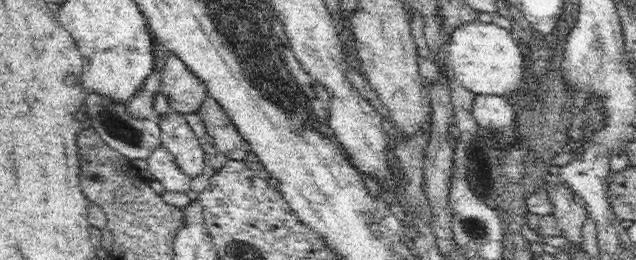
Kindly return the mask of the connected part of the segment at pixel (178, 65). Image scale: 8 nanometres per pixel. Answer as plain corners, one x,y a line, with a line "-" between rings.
171,54
165,60
162,67
161,88
160,92
166,96
169,106
175,111
182,113
195,112
208,94
208,88
205,81
201,80
195,71
191,70
181,57
177,54

